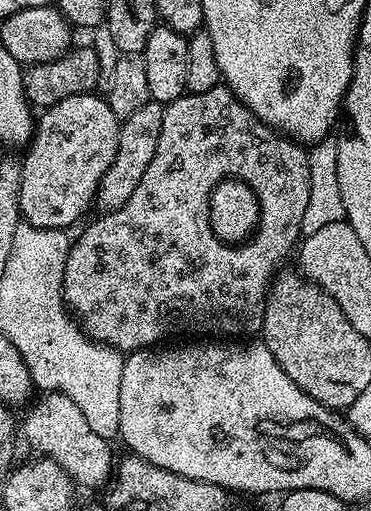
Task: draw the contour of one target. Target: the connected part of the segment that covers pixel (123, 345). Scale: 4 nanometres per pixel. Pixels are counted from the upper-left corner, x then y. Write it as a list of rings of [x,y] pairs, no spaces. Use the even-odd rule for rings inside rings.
[[[224,85],[207,89],[207,93],[186,93],[180,95],[174,103],[168,104],[163,113],[163,125],[159,132],[159,141],[155,148],[155,157],[147,166],[143,179],[131,194],[127,203],[114,211],[98,214],[98,219],[82,233],[72,240],[67,257],[67,265],[63,273],[63,293],[65,305],[70,312],[75,313],[81,330],[98,343],[108,343],[122,353],[141,351],[145,347],[160,344],[168,335],[176,331],[210,331],[213,337],[253,337],[258,334],[263,325],[265,312],[265,298],[269,296],[269,285],[275,278],[275,272],[282,266],[281,262],[289,255],[289,250],[298,246],[302,238],[301,226],[303,213],[307,209],[307,197],[311,193],[311,173],[309,172],[309,152],[296,139],[281,134],[273,127],[268,127],[247,105],[243,105],[234,91]],[[224,179],[244,179],[257,193],[257,204],[261,215],[257,218],[257,230],[248,241],[240,245],[225,243],[211,229],[209,220],[209,202],[213,187],[222,183]]]

